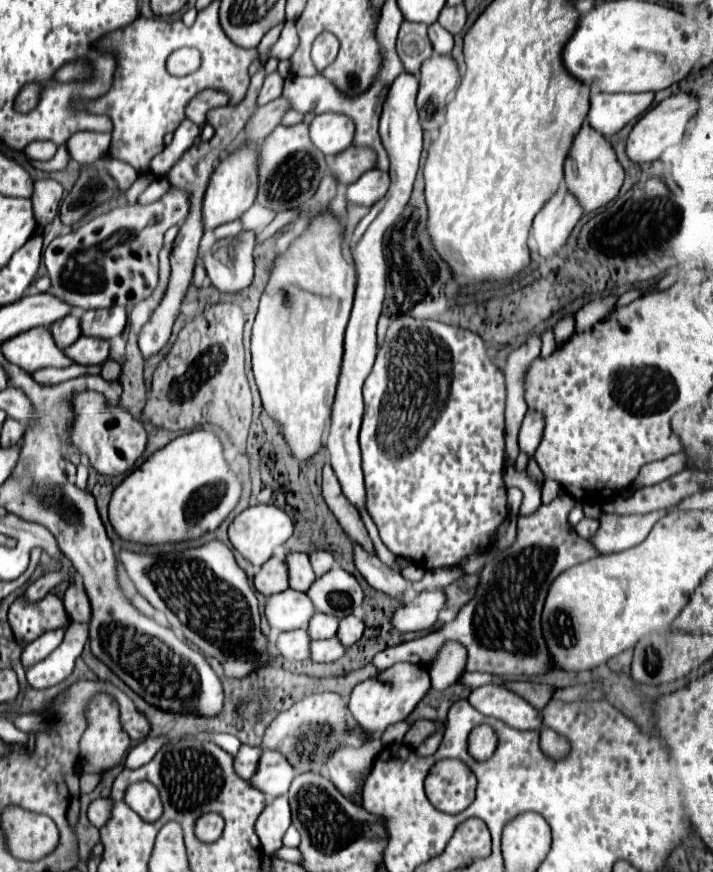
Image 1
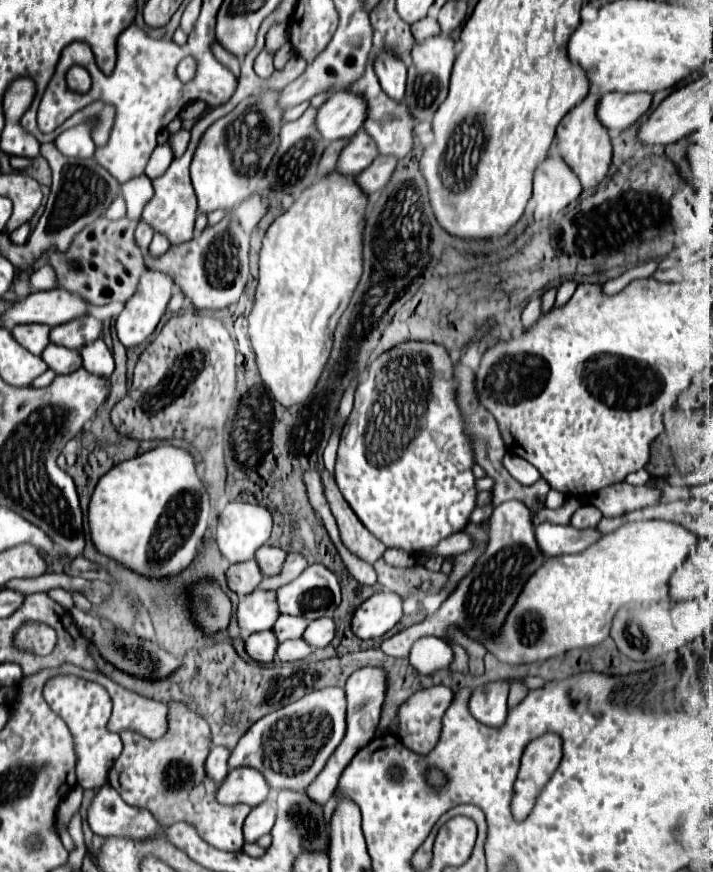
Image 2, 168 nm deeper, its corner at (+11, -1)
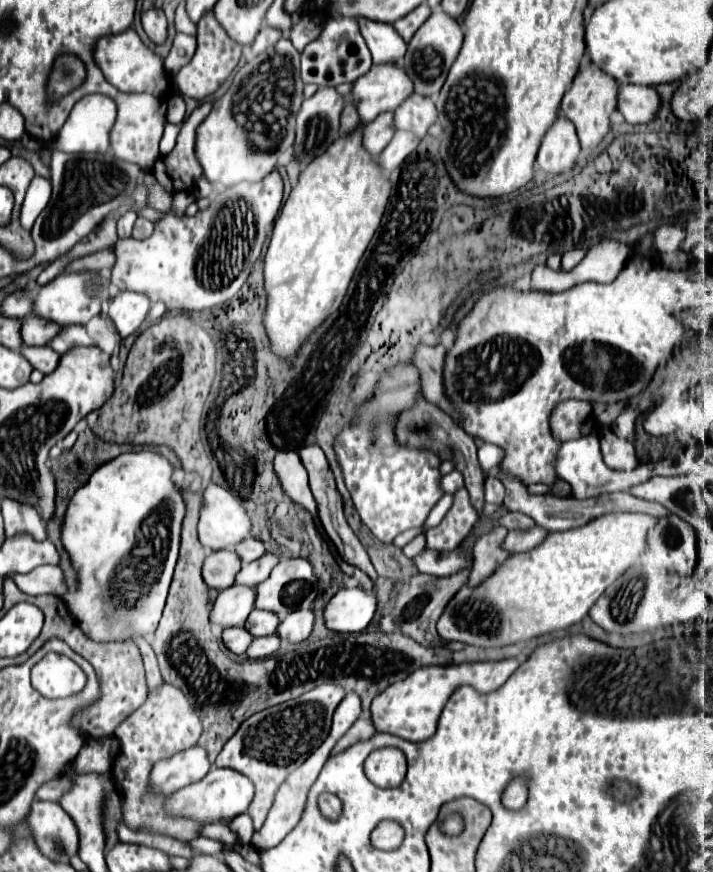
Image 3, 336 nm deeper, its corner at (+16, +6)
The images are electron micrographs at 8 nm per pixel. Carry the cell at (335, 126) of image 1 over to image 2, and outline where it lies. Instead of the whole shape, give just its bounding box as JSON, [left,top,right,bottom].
[317,92,365,142]

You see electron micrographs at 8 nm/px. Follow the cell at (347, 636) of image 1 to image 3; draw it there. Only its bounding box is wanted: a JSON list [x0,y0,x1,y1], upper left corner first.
[278,609,314,643]

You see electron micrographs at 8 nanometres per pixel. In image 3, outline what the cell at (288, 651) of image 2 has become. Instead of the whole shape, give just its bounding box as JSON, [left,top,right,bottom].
[246,635,280,659]

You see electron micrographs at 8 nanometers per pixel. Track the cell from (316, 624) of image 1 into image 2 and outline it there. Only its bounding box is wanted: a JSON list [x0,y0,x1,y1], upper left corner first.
[273,616,307,642]

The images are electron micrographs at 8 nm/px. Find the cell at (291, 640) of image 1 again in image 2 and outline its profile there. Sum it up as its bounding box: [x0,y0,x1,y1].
[245,632,277,664]

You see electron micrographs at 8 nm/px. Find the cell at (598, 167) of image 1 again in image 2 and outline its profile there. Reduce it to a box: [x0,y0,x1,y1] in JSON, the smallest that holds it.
[557,94,611,188]

